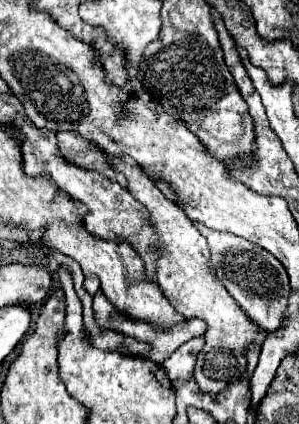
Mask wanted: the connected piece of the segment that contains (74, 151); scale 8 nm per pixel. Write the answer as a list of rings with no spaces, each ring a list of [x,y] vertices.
[[[57,134],[57,150],[67,162],[79,168],[93,168],[95,172],[105,174],[109,180],[115,180],[121,186],[125,186],[125,180],[119,174],[115,174],[111,166],[107,166],[105,162],[107,154],[101,148],[97,148],[93,142],[77,138],[75,134]]]

